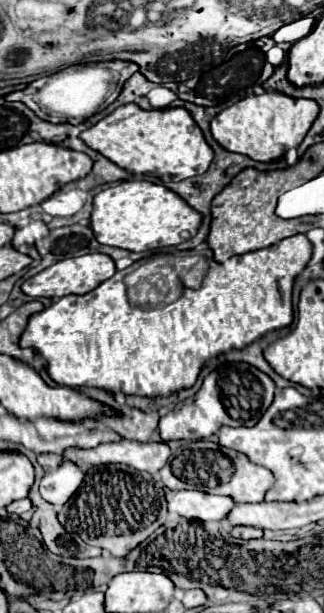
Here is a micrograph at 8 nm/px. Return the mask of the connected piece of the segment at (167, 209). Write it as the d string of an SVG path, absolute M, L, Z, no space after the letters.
M146 180L120 182L94 196L90 226L100 244L116 246L130 252L148 252L156 248L176 246L196 236L202 216L194 212L178 194Z

